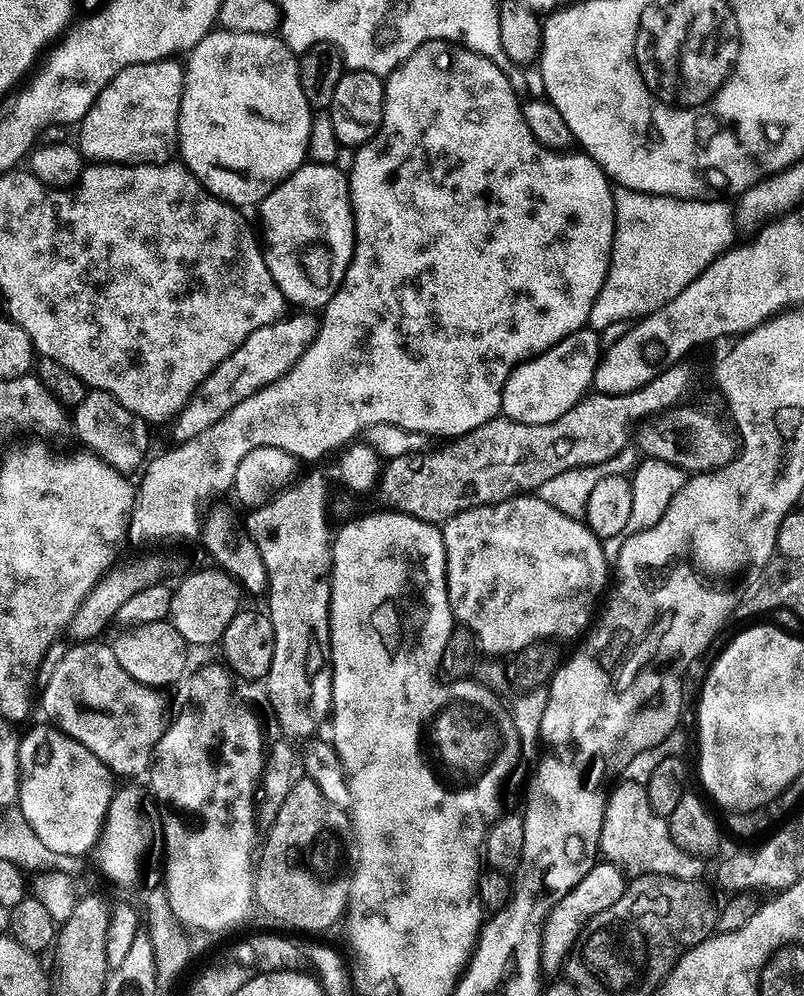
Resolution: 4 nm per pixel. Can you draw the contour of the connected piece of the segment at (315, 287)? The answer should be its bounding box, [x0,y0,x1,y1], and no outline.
[258,162,356,310]

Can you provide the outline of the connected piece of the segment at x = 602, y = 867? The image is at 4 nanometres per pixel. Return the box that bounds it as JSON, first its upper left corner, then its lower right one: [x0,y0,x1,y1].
[540,862,625,977]

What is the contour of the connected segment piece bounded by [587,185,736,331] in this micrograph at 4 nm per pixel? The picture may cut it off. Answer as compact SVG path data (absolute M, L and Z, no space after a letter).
M617 185L612 191L615 204L615 238L611 264L602 290L590 310L587 325L600 331L611 323L643 318L677 297L733 245L736 235L734 210L720 198L684 200L654 195Z

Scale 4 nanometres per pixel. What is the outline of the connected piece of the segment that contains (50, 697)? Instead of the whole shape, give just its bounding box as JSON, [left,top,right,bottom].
[38,642,170,777]

